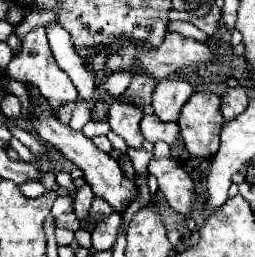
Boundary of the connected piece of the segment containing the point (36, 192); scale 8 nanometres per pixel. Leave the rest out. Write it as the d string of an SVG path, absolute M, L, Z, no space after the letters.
M29 180L29 182L21 184L19 188L21 188L21 192L27 194L29 198L39 198L39 196L43 196L43 192L45 192L43 184L41 184L41 182L35 182L35 180Z

